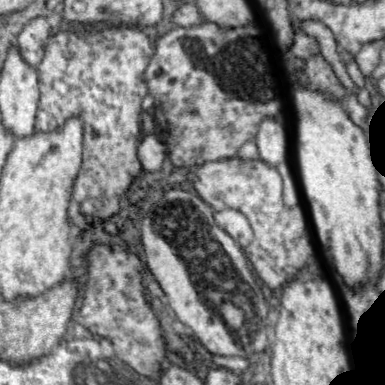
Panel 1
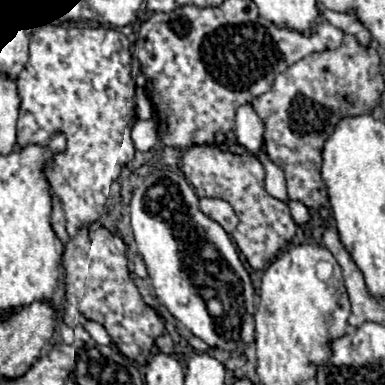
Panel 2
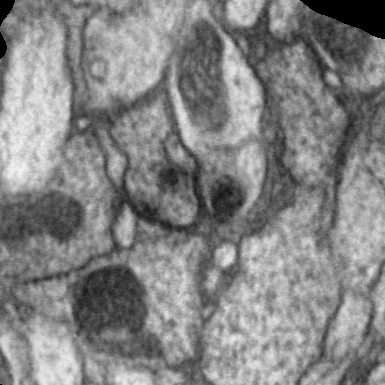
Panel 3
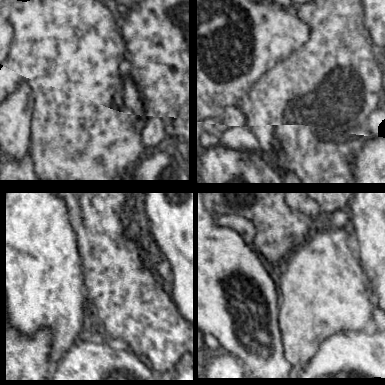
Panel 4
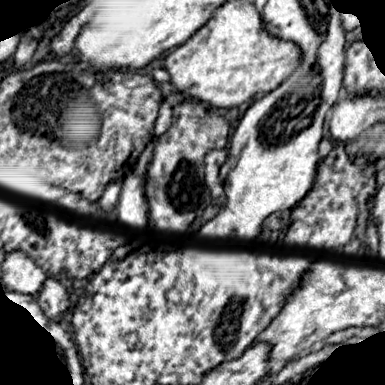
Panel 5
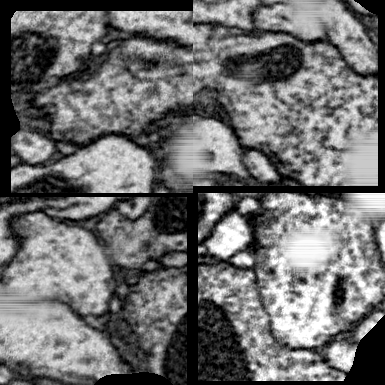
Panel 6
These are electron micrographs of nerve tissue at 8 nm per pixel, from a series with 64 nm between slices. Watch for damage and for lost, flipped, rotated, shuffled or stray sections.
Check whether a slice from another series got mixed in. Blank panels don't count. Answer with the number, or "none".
none

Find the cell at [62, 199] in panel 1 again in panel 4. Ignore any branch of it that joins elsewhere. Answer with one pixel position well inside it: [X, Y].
[35, 257]

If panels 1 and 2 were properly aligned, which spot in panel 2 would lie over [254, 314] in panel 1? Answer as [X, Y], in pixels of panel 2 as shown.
[235, 300]

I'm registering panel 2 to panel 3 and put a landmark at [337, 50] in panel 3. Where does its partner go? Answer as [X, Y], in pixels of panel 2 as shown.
[104, 365]

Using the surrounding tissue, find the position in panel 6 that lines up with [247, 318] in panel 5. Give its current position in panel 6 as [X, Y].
[257, 52]

